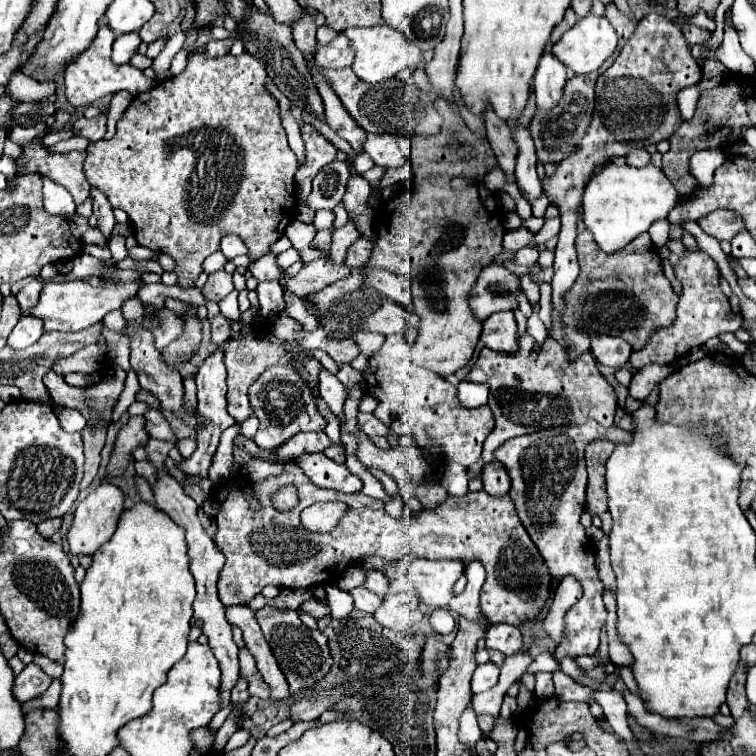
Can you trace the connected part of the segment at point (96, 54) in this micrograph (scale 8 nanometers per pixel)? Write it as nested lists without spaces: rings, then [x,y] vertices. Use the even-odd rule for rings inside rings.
[[[103,22],[99,26],[99,32],[93,38],[91,46],[67,64],[67,68],[65,68],[65,94],[73,106],[89,106],[97,98],[103,98],[103,96],[119,92],[119,90],[127,90],[131,94],[141,94],[141,92],[151,90],[157,84],[155,80],[145,78],[143,72],[133,68],[133,66],[115,66],[113,64],[111,46],[113,46],[115,38],[117,38],[115,32],[109,30],[109,26],[105,26],[105,22]]]

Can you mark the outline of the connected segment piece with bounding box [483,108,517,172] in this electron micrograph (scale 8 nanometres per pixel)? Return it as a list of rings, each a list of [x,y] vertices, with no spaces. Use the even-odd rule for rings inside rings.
[[[491,108],[485,110],[483,114],[483,124],[487,130],[487,140],[491,144],[491,150],[503,168],[503,172],[513,172],[515,170],[515,144],[511,142],[511,132],[509,124],[503,122]]]

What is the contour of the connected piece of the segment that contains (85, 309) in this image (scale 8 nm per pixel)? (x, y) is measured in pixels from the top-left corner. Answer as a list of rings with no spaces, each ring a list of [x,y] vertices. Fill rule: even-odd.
[[[75,280],[75,282],[67,282],[67,284],[47,284],[47,286],[43,286],[39,306],[35,306],[35,310],[23,312],[23,314],[43,318],[45,332],[51,332],[51,330],[79,332],[79,330],[85,330],[85,328],[101,322],[107,312],[121,308],[125,300],[135,298],[141,286],[143,286],[141,280],[133,280],[133,282],[105,280],[103,286],[91,286],[87,280]]]

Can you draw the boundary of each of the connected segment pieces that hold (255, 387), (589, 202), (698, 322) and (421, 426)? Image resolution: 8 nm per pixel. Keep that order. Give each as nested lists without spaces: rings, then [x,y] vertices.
[[[271,366],[267,368],[249,388],[249,402],[259,418],[259,430],[255,442],[261,448],[281,446],[287,438],[297,432],[319,432],[325,428],[325,418],[319,414],[309,384],[293,366]]]
[[[609,164],[599,174],[595,174],[585,188],[583,222],[595,236],[599,248],[611,254],[627,246],[641,232],[647,232],[653,222],[667,218],[677,202],[679,192],[661,168],[655,168],[653,164],[647,164],[643,168],[635,168],[629,164]]]
[[[685,248],[685,256],[675,266],[675,280],[681,284],[677,318],[671,326],[653,330],[651,338],[641,350],[635,350],[629,358],[631,366],[637,370],[645,364],[673,364],[679,358],[687,356],[689,350],[703,346],[709,338],[715,338],[725,332],[737,332],[743,324],[743,314],[739,308],[739,298],[731,292],[729,282],[723,278],[715,260],[701,248]]]
[[[403,334],[387,336],[381,352],[369,360],[367,370],[363,372],[367,390],[379,400],[377,410],[373,412],[385,426],[391,428],[395,436],[413,434],[415,446],[419,450],[435,452],[435,466],[445,468],[453,462],[469,468],[481,458],[481,448],[485,438],[495,428],[495,418],[491,408],[479,406],[465,410],[455,398],[455,386],[447,380],[441,382],[433,372],[417,368],[411,362],[411,344]]]

